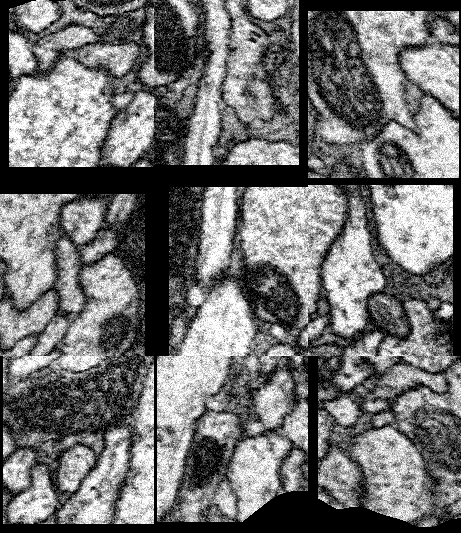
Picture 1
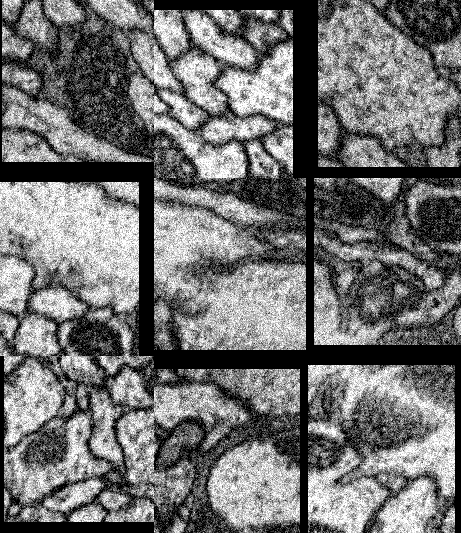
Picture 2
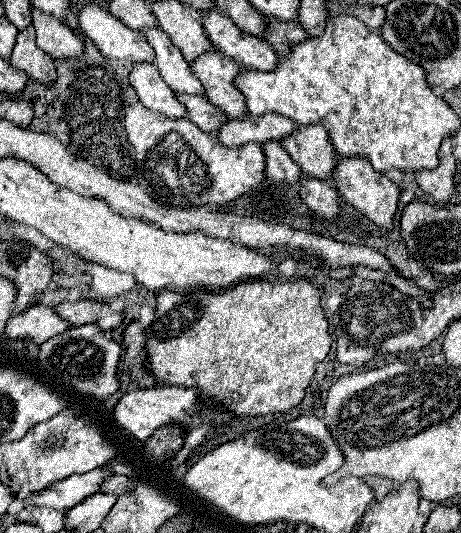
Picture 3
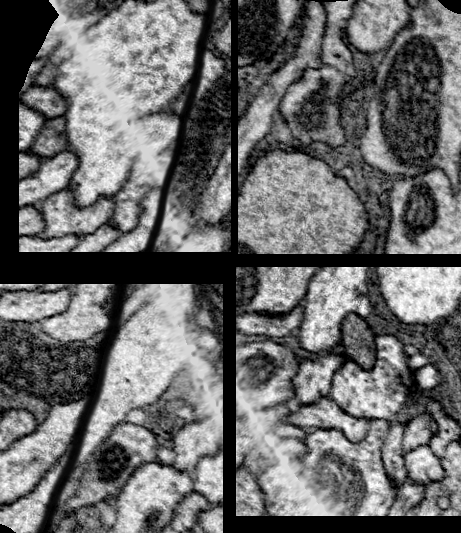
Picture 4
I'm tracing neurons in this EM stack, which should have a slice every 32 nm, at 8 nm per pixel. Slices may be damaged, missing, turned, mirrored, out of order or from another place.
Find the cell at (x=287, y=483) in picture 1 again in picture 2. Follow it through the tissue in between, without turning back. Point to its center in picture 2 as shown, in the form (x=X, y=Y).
(x=2, y=324)

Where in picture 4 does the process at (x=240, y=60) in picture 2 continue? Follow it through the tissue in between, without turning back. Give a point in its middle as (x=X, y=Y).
(x=55, y=173)

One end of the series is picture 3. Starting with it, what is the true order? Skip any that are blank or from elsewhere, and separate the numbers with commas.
3, 2, 4, 1

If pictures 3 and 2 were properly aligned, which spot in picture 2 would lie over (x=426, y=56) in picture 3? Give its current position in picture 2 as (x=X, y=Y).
(x=433, y=38)

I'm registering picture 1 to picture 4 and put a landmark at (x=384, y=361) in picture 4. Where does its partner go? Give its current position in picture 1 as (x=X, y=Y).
(x=418, y=322)

